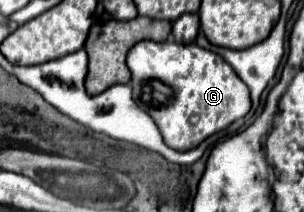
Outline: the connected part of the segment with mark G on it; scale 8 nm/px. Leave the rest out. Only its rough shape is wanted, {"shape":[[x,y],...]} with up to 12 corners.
{"shape":[[196,44],[130,48],[134,102],[166,146],[196,148],[250,110]]}

